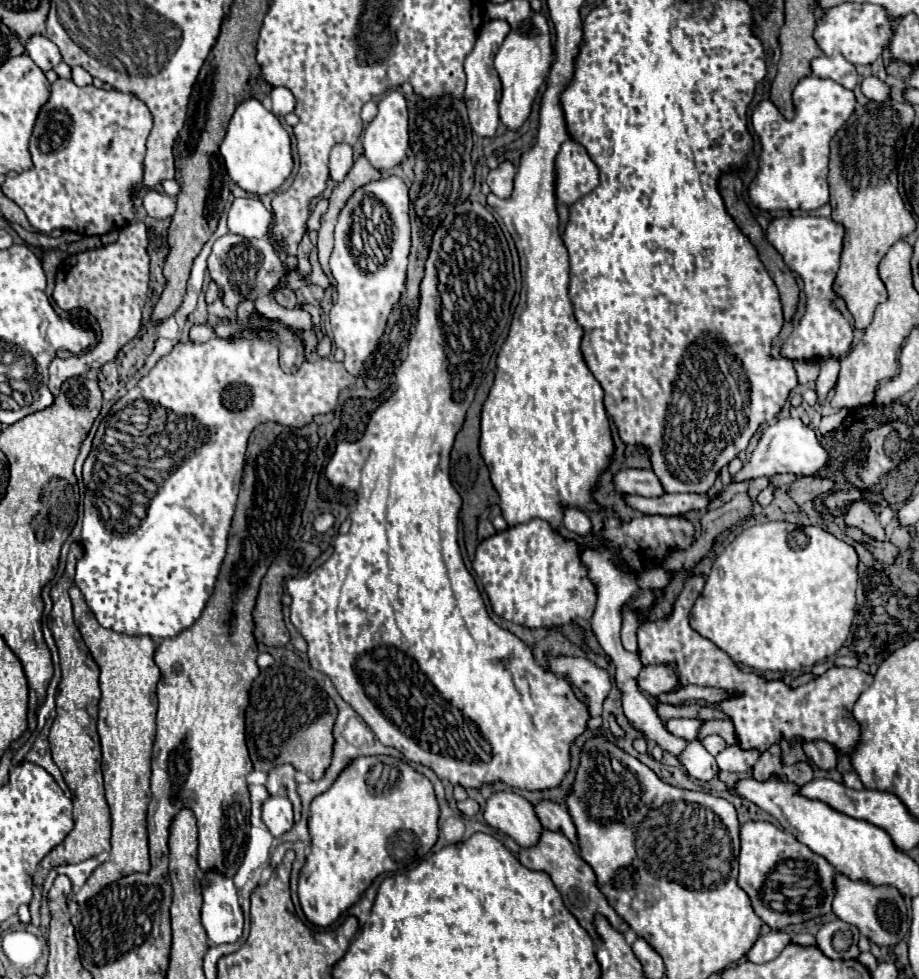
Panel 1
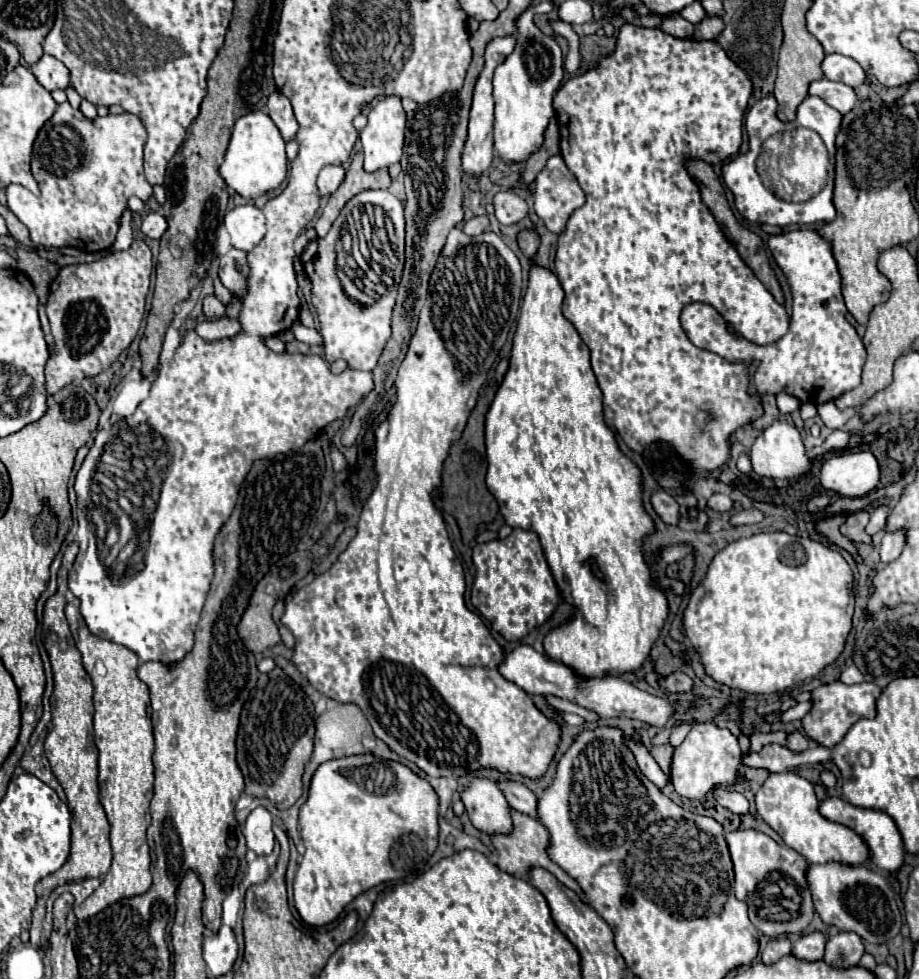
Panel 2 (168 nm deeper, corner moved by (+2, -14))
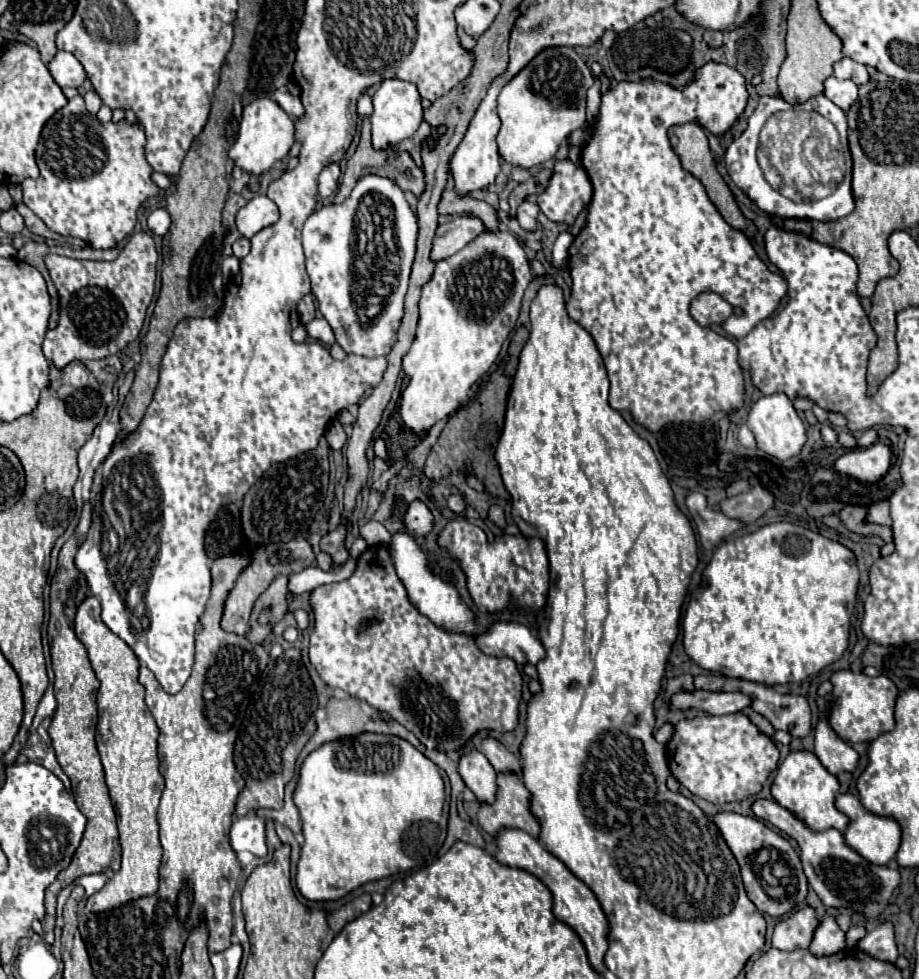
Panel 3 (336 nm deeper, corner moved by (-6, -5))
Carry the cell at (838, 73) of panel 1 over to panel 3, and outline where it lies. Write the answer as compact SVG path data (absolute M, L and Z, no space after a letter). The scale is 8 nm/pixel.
M830 75L824 81L824 95L834 101L842 111L848 111L850 105L858 99L858 85L854 81L840 81Z

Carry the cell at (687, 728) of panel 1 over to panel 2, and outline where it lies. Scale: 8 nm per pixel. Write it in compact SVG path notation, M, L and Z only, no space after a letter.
M694 724L686 740L674 750L670 782L676 792L688 800L702 800L714 786L734 786L742 782L740 776L742 750L738 746L738 738L728 728L718 728L716 724Z

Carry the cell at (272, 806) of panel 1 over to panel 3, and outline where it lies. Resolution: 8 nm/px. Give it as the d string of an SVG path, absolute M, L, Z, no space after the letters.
M258 815L236 819L230 829L230 841L232 841L232 849L236 853L250 851L256 857L266 857L268 855L266 819L262 819Z

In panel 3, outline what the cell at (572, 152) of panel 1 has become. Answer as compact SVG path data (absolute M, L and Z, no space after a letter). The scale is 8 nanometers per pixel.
M566 157L556 161L548 187L538 195L538 205L550 221L572 227L590 197L592 185L586 171Z

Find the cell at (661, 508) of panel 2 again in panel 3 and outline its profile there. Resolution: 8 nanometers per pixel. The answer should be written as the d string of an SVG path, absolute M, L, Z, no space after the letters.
M688 493L686 507L698 527L700 541L706 549L712 549L716 543L720 543L720 539L742 527L740 521L726 517L722 511L712 511L706 505L706 497L702 493Z

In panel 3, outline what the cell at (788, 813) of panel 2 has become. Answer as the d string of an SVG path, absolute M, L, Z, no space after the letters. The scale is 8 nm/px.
M794 751L790 753L776 769L774 781L772 781L772 797L778 805L788 809L794 817L804 821L804 825L814 831L826 831L826 829L838 829L846 831L848 829L848 817L834 807L834 797L838 791L838 779L828 773L818 757L808 751Z

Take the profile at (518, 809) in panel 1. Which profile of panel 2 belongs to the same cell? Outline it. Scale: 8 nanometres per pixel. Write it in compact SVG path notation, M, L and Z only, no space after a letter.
M472 778L462 792L462 802L470 816L470 822L486 832L508 834L512 830L510 806L496 782L488 778Z

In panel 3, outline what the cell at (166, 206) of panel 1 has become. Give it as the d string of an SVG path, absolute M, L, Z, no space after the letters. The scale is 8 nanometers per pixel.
M154 209L148 215L148 227L156 233L156 235L166 235L170 229L170 215L166 209Z

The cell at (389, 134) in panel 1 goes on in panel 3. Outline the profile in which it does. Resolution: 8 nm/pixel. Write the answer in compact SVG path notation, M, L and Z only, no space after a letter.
M386 79L386 81L382 81L380 89L374 93L372 103L374 103L374 113L370 117L372 147L376 151L394 147L418 131L418 127L422 123L422 105L420 105L420 95L414 85L400 81L400 79Z

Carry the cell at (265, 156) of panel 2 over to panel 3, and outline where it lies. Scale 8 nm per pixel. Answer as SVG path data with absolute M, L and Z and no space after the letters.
M270 97L258 99L244 107L244 117L240 123L238 139L230 149L230 159L250 175L262 175L274 167L274 163L288 157L290 147L294 145L294 121L290 115Z

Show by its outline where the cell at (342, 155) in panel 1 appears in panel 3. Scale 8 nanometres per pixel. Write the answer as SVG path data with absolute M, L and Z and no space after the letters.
M332 163L332 165L328 165L328 167L322 169L320 179L318 179L318 193L320 193L324 199L328 199L330 195L334 195L334 191L338 189L340 173L342 173L342 169L340 169L338 163Z

